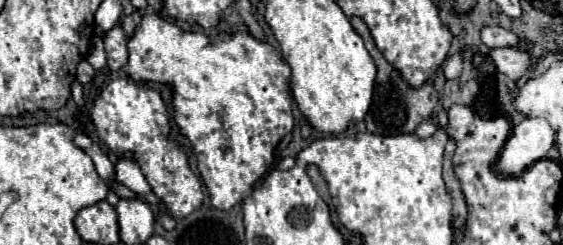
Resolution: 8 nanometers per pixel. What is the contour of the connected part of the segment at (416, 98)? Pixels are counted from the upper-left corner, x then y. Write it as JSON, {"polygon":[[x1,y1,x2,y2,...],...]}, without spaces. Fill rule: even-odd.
{"polygon":[[354,16,352,20,352,26,354,30,362,36,364,40,364,46,366,50,370,52,376,68,378,68,378,76,376,76,376,88,374,88,374,100,372,100,372,106,364,118,366,122,366,130,372,132,372,134,380,134,380,136,398,136,398,134,414,134,414,130,430,118,436,102,438,102,438,92,434,90,434,86,430,84,424,84,420,90,412,90,402,78,400,74,386,62,386,58,380,54,380,50,376,48,372,36,370,36,370,30,368,26,358,18],[420,110,422,110,422,118,420,118]]}

